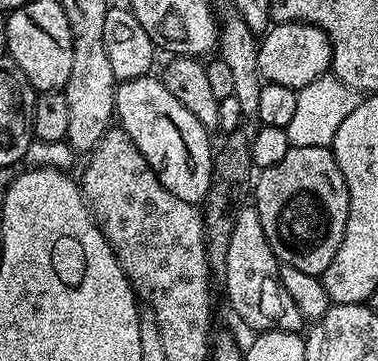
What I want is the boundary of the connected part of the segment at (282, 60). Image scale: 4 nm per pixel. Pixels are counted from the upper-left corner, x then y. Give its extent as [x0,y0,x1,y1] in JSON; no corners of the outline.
[258,22,331,89]

